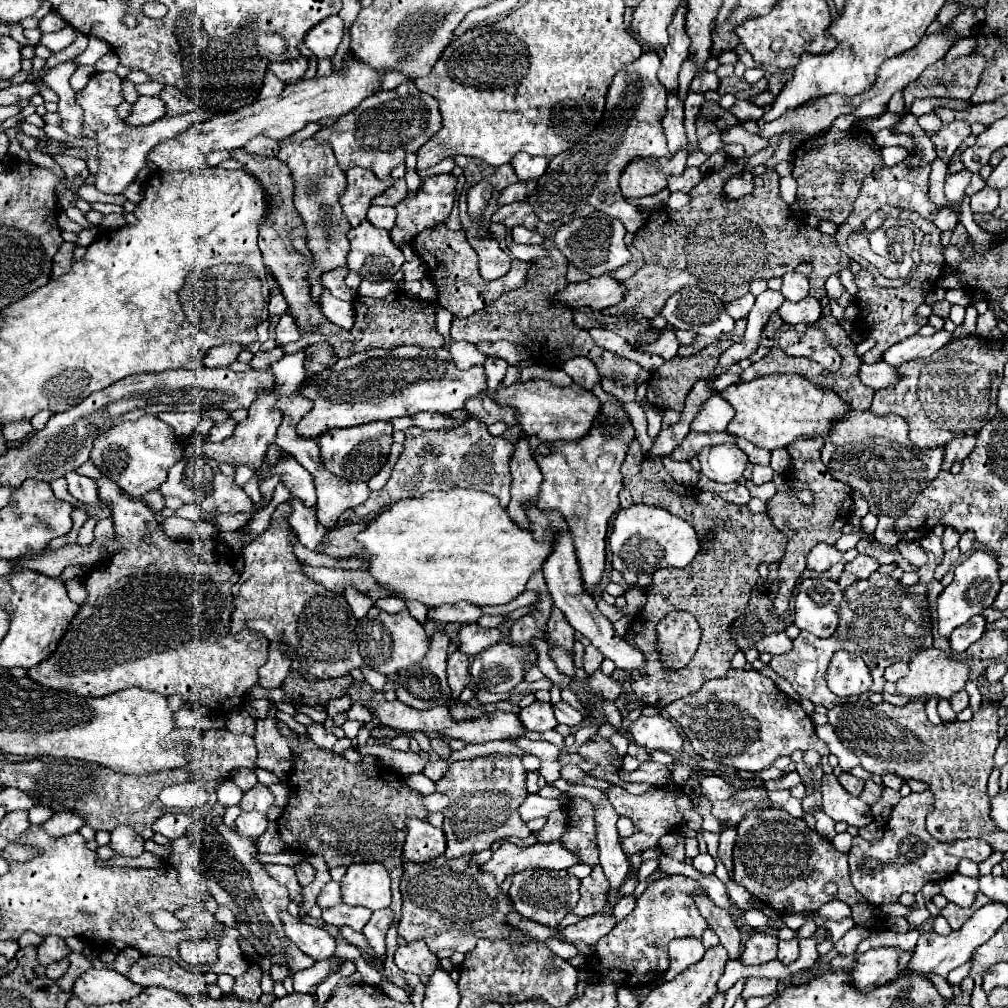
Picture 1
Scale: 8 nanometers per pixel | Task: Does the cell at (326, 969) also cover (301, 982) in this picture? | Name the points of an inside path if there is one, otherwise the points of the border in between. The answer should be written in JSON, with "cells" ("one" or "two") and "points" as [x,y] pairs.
{"cells":"one","points":[[314,976]]}

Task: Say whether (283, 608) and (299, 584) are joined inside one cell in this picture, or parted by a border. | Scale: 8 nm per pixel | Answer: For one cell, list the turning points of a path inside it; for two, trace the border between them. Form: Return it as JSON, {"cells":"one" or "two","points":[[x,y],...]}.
{"cells":"one","points":[[289,595]]}

